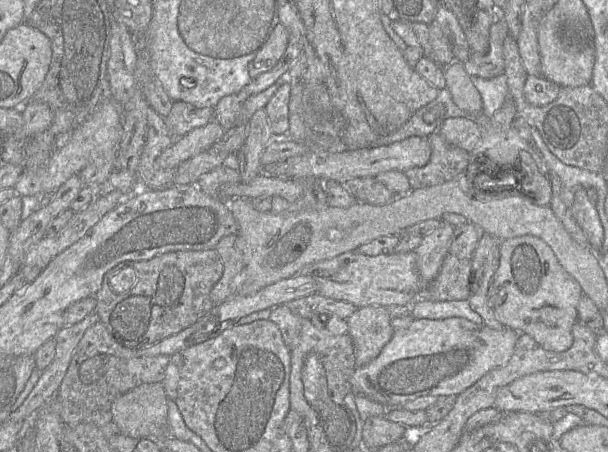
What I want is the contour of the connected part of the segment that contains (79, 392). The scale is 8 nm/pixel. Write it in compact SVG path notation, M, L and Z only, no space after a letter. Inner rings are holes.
M98 320L88 328L74 351L68 370L56 394L59 413L66 425L93 423L106 426L113 420L113 402L144 383L163 384L170 356L140 356L137 351L118 343Z

